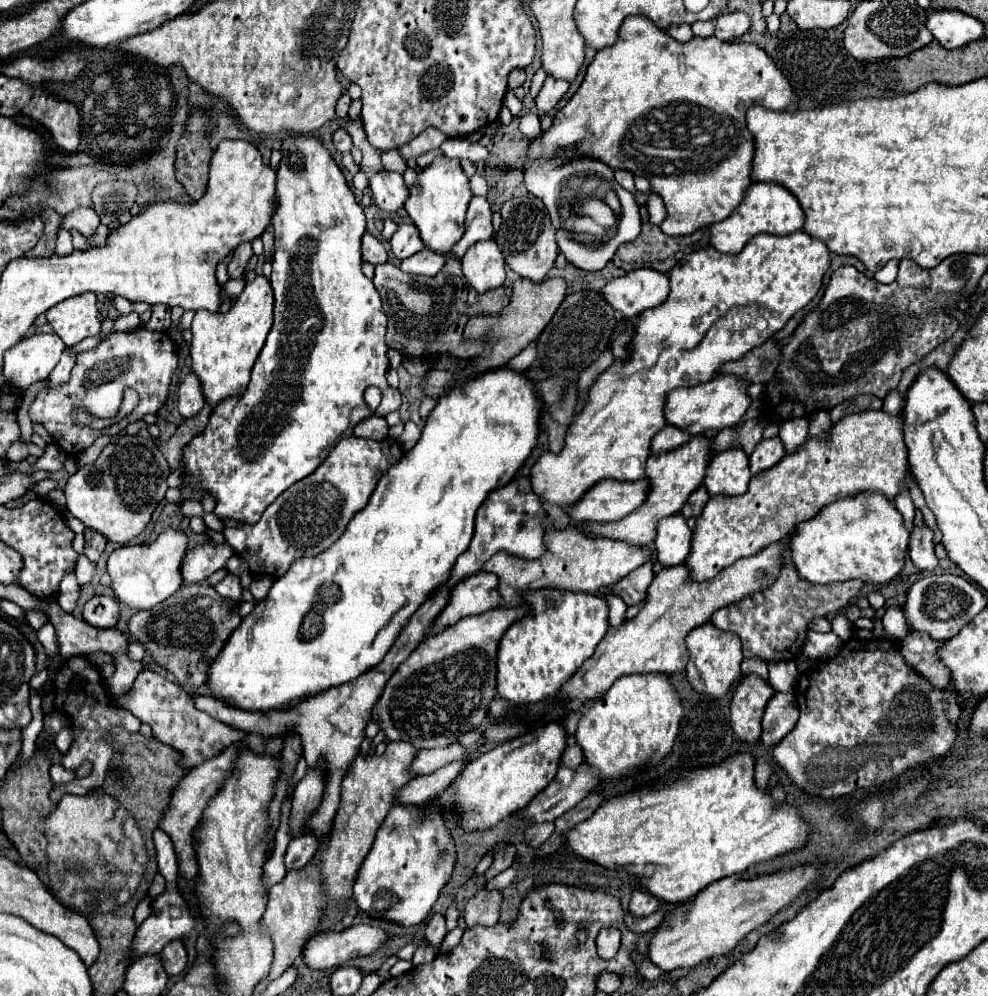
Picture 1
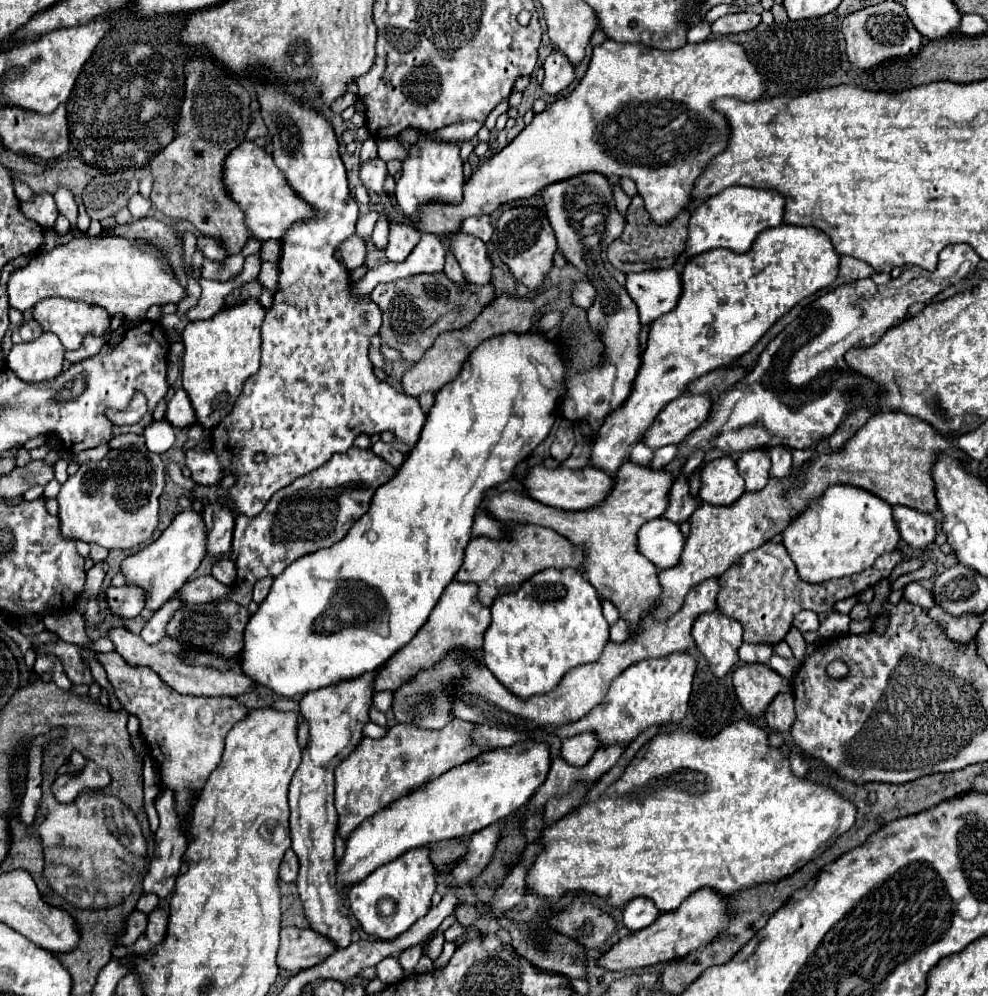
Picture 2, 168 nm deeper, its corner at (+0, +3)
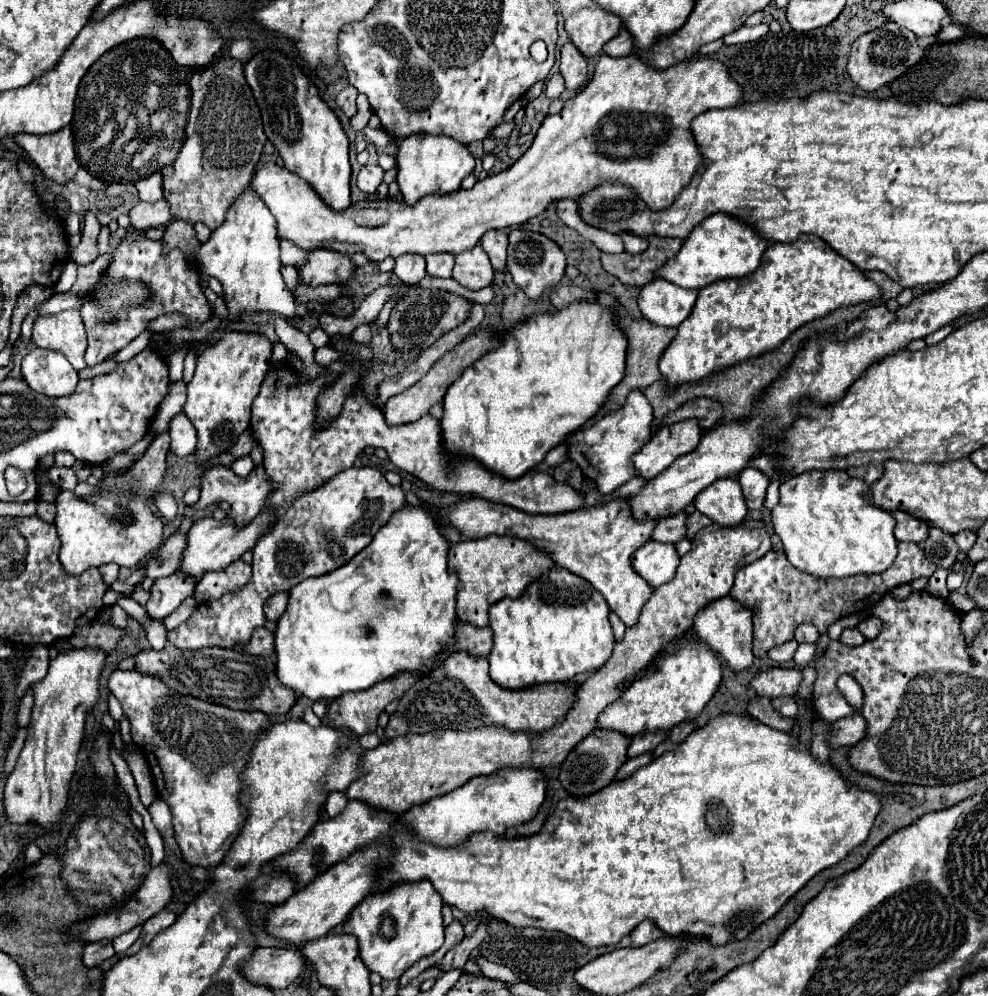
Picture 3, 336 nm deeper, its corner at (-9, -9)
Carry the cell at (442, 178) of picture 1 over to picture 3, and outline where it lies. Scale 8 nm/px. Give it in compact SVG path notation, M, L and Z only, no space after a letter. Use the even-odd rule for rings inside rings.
M418 134L396 140L398 154L396 154L396 168L398 176L396 182L404 196L406 204L416 204L426 194L446 194L460 190L460 182L474 170L474 156L456 140L448 136L432 136L432 134Z

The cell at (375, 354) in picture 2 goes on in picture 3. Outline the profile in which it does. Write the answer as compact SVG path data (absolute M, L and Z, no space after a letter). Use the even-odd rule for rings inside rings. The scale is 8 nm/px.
M368 324L356 326L354 332L352 332L352 340L354 340L356 344L368 344L370 338L372 338L372 334L370 334L370 326L368 326Z

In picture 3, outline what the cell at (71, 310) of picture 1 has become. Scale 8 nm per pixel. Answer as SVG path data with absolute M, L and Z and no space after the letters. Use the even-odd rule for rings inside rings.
M76 308L58 314L38 316L32 328L32 342L38 348L62 352L76 370L86 368L86 332L80 312Z

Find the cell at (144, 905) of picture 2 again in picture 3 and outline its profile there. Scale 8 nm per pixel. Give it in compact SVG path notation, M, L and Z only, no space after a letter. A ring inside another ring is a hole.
M138 925L130 932L121 934L120 936L117 936L112 940L113 948L116 953L122 953L125 952L132 944L137 940L137 938L140 936L140 933L142 932L142 926Z

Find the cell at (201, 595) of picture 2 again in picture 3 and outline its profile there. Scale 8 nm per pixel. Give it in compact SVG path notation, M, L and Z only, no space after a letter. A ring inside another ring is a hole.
M186 598L170 616L164 618L164 628L168 628L168 632L170 632L170 630L176 628L178 624L182 624L182 622L196 610L196 606L198 606L198 602L196 602L194 598Z

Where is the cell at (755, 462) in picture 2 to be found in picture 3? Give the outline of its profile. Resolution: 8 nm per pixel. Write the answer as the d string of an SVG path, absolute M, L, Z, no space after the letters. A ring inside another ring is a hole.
M744 468L740 472L738 482L742 486L742 494L744 494L748 510L760 510L764 506L766 488L768 488L768 482L770 482L768 476L764 476L756 468Z

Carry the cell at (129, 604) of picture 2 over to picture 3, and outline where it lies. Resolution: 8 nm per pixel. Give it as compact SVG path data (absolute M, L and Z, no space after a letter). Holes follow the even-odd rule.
M174 572L172 576L158 578L150 590L148 600L148 614L152 618L166 618L172 614L188 596L194 594L198 580L192 576L186 576L184 572Z

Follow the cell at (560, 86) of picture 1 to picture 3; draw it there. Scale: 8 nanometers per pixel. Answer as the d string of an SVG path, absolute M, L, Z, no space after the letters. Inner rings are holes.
M566 42L560 52L560 72L566 80L568 90L580 90L586 82L588 74L588 60L578 52L578 48L572 42Z

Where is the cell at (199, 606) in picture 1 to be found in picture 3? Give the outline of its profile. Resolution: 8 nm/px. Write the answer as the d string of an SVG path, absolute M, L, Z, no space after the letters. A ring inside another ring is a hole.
M256 628L250 644L244 648L246 654L254 656L272 656L274 654L274 634L268 628Z

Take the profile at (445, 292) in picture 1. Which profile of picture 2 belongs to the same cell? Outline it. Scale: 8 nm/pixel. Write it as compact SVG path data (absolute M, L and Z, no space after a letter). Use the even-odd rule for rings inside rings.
M417 274L409 280L397 280L387 284L377 284L371 292L371 300L383 310L383 326L381 326L381 340L389 348L397 348L405 360L419 362L423 354L433 346L433 340L449 330L459 330L469 326L479 312L495 300L495 288L491 284L485 286L473 286L465 284L457 288L453 280L449 280L445 274ZM447 316L447 320L439 320Z

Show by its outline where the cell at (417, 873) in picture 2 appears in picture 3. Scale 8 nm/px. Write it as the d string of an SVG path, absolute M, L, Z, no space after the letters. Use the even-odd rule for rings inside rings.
M426 880L394 886L380 896L372 892L350 912L344 934L356 936L360 958L370 972L380 974L382 980L398 980L414 962L434 954L444 942L442 906L442 898Z

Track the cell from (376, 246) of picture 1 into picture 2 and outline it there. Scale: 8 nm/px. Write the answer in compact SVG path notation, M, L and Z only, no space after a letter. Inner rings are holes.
M351 236L349 240L345 240L341 244L341 248L337 250L337 256L339 260L349 268L349 270L355 270L359 266L365 264L365 256L367 256L367 244L363 238L359 236Z

